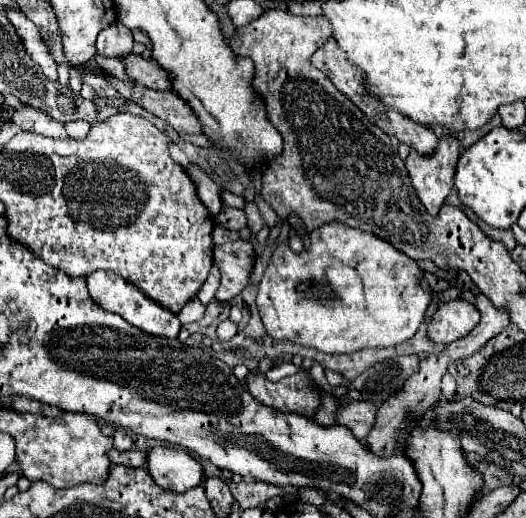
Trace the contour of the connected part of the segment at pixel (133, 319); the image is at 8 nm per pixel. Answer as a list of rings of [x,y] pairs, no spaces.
[[[94,272],[86,280],[88,280],[88,290],[90,290],[92,300],[104,300],[102,306],[106,306],[108,312],[120,314],[126,322],[130,322],[132,326],[136,326],[144,332],[160,332],[160,336],[166,336],[166,338],[178,336],[178,332],[182,328],[178,316],[174,312],[166,310],[164,306],[160,306],[158,302],[152,302],[152,298],[142,294],[142,290],[138,290],[136,286],[132,286],[130,282],[126,282],[118,274],[114,274],[114,272]]]

